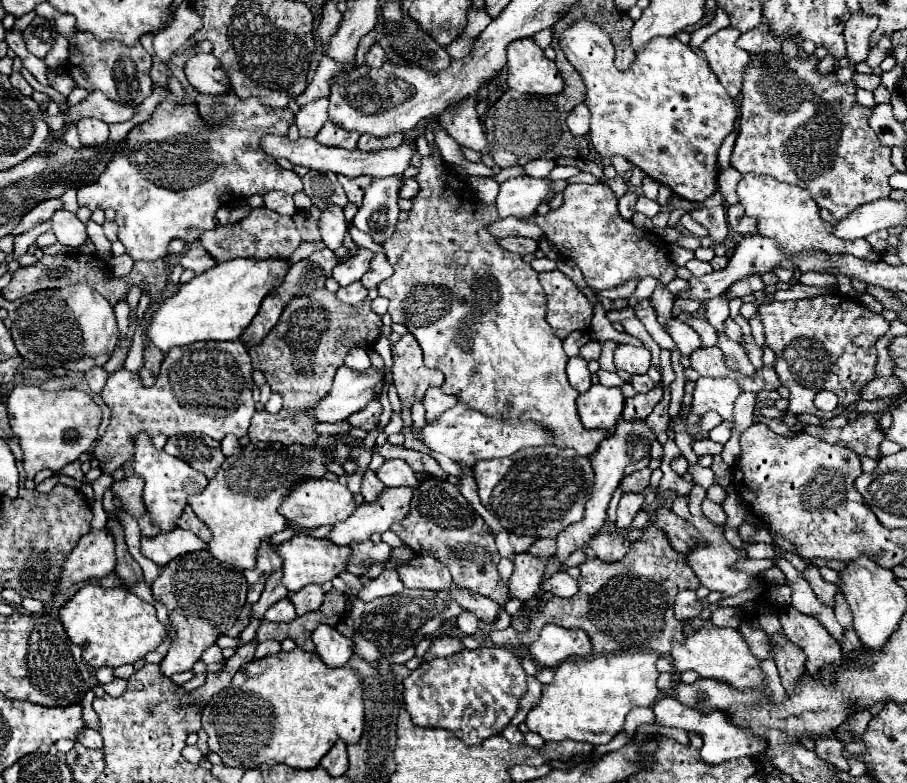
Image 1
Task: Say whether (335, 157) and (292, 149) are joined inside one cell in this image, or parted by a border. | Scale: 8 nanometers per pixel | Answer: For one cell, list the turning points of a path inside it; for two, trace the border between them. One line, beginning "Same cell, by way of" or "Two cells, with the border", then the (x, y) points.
Same cell, by way of (314, 155)

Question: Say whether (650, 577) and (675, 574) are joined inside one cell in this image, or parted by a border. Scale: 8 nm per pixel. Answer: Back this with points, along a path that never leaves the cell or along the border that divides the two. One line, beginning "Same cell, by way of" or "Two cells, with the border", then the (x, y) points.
Same cell, by way of (672, 573)

